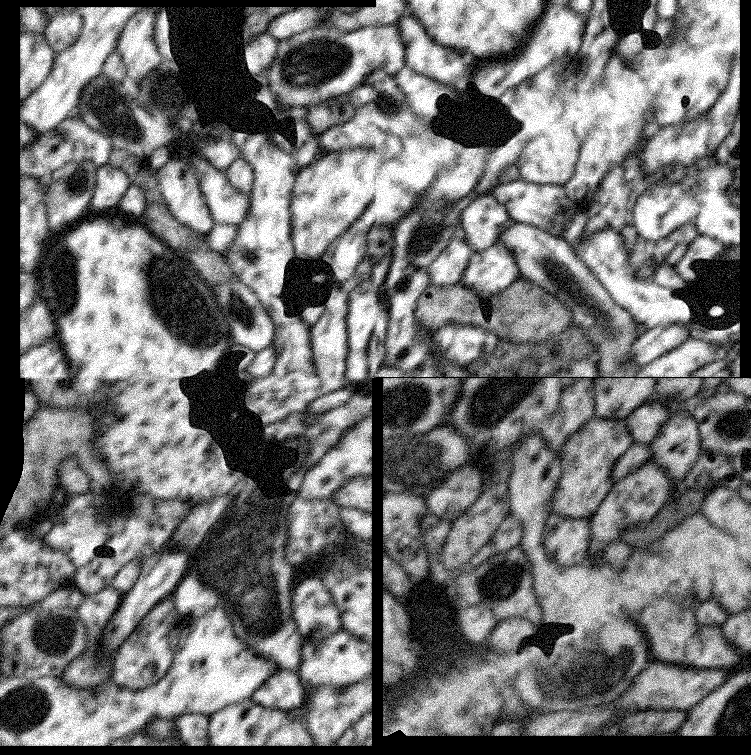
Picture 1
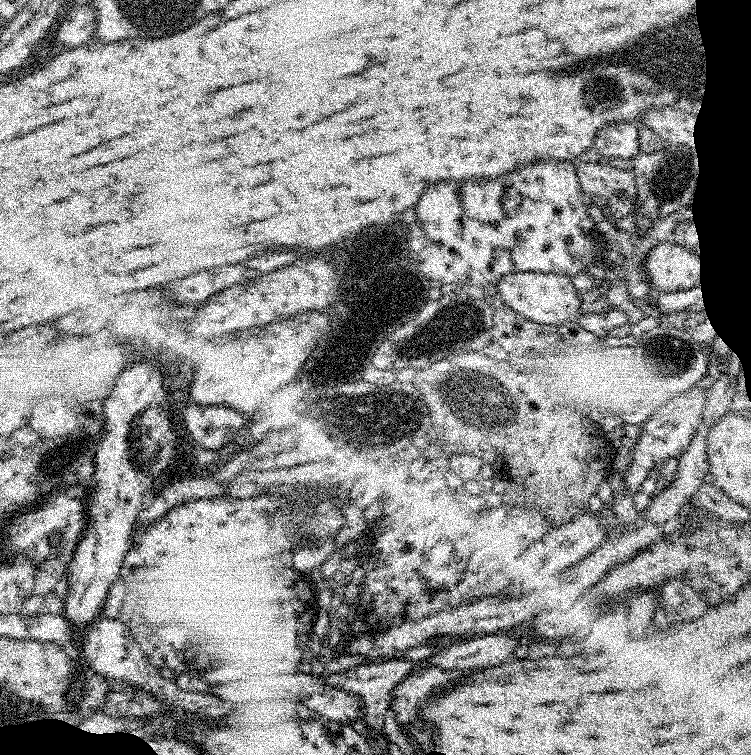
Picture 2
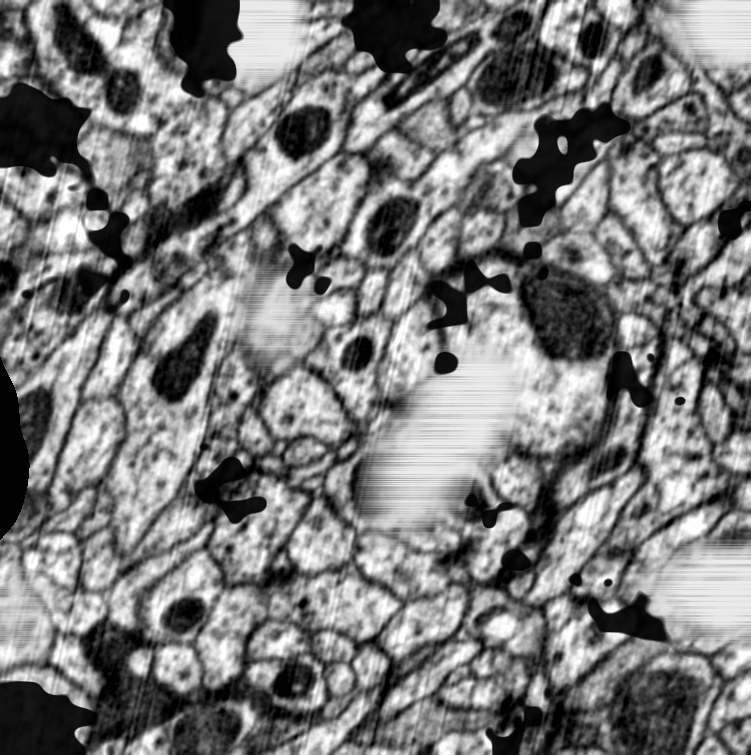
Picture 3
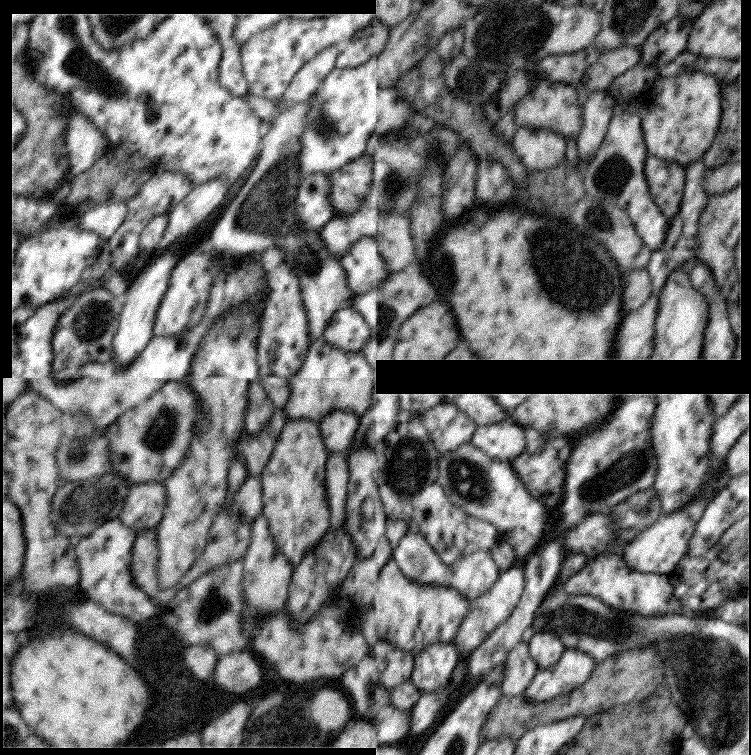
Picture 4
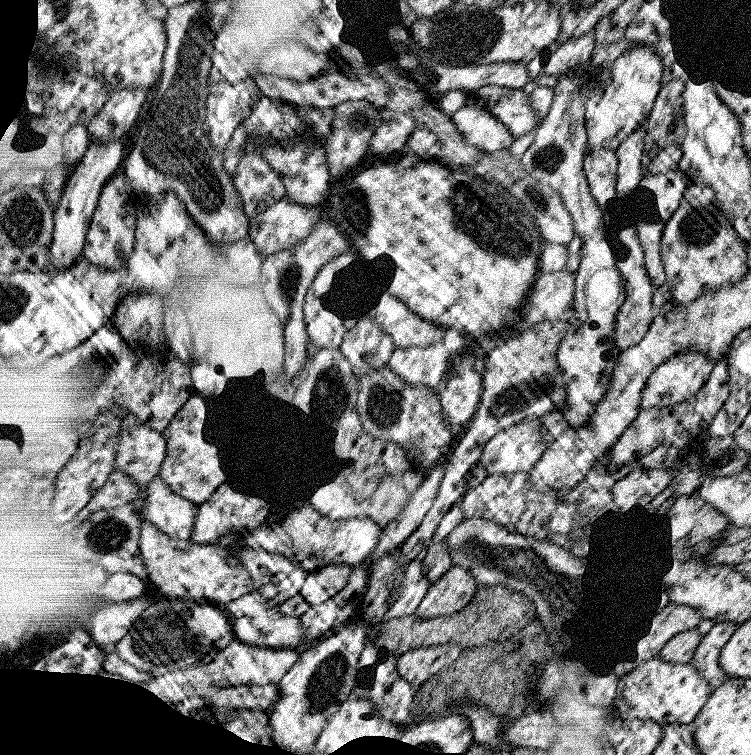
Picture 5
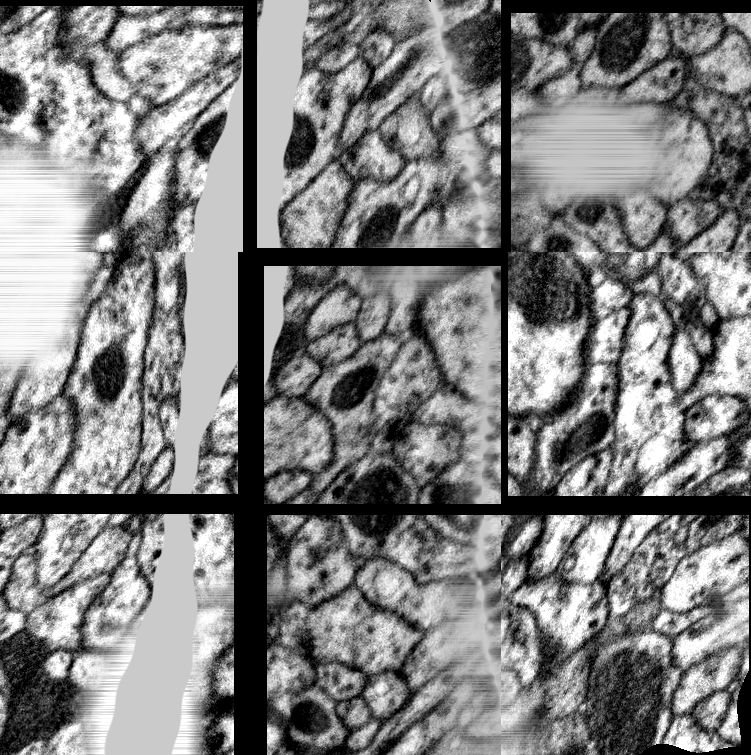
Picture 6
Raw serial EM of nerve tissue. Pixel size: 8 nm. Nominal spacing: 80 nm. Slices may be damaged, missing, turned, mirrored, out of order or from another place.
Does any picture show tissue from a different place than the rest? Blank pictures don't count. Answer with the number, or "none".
2

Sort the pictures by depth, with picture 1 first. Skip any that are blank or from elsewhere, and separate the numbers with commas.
1, 5, 4, 6, 3

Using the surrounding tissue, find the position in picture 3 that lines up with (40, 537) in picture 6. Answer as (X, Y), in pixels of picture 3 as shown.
(103, 511)

